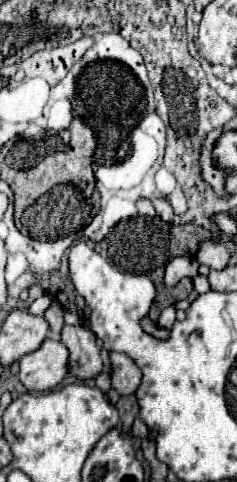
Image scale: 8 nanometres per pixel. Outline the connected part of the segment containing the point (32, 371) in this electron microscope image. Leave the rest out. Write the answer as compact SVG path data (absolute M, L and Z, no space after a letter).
M45 339L43 345L21 357L19 381L29 393L45 393L67 375L67 349L61 341Z

